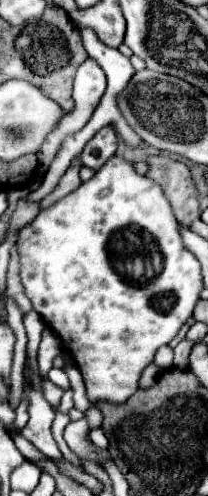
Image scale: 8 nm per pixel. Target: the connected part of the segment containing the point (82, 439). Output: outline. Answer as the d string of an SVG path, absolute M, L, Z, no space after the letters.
M82 417L80 421L70 421L64 429L64 439L68 443L68 447L78 455L80 463L84 461L92 461L96 465L100 465L104 469L104 463L110 461L112 457L108 455L108 449L100 449L96 447L90 437L90 427L88 427L88 421Z

